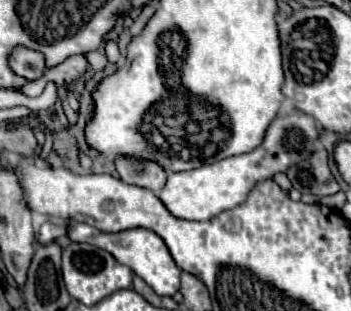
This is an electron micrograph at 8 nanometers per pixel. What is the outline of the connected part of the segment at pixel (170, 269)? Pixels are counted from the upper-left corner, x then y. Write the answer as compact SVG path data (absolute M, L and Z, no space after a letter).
M67 223L67 237L75 243L89 243L109 251L119 263L127 265L133 273L137 273L157 295L175 295L179 291L181 269L175 265L175 261L171 261L171 253L167 253L167 245L163 245L163 239L157 233L151 233L147 229L103 233L87 223Z

